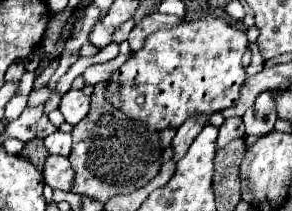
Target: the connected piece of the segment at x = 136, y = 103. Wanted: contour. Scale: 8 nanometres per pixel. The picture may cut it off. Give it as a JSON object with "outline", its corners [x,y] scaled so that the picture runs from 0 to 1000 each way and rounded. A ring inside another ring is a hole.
{"outline":[[[712,76],[685,95],[623,95],[596,133],[575,142],[534,142],[521,152],[493,218],[445,256],[445,275],[384,351],[384,370],[363,379],[363,474],[397,512],[418,521],[445,569],[500,578],[507,616],[610,616],[623,578],[651,559],[692,559],[719,550],[747,521],[808,502],[822,464],[822,417],[842,379],[842,332],[829,313],[829,256],[849,227],[849,180],[829,142],[808,123],[788,123],[781,104]]]}

